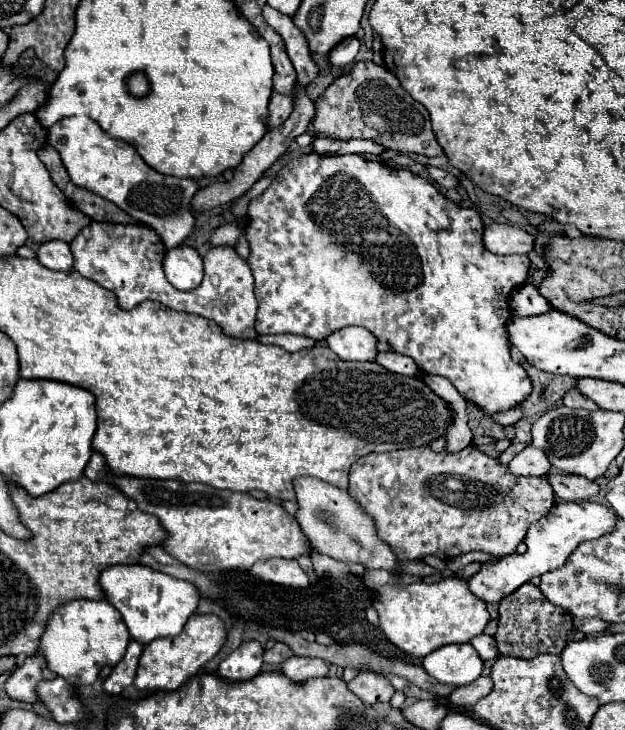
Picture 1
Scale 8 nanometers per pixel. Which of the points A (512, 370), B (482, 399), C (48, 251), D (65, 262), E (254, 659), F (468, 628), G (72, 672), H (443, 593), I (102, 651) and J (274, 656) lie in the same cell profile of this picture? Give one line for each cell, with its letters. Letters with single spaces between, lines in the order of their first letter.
A B
C D
E
F H
G I
J

